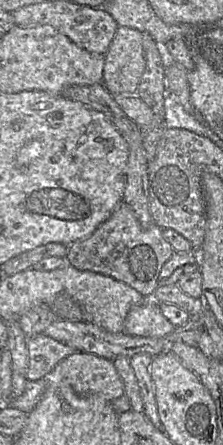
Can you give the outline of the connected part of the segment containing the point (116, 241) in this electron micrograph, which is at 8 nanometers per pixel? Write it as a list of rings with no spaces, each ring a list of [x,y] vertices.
[[[121,201],[111,216],[86,239],[78,240],[68,246],[66,263],[78,270],[92,271],[124,282],[146,298],[153,298],[159,285],[159,273],[164,263],[173,255],[174,250],[162,235],[162,228],[152,222],[147,228],[141,226],[132,208]]]

